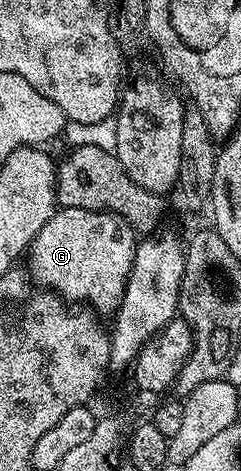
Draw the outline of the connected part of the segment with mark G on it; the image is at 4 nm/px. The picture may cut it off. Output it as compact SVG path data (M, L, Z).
M64 207L55 210L44 229L30 242L28 270L35 283L63 299L85 301L98 313L113 313L124 297L135 246L136 232L121 215Z

